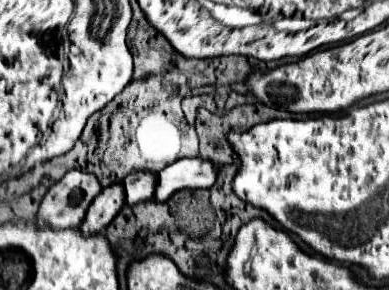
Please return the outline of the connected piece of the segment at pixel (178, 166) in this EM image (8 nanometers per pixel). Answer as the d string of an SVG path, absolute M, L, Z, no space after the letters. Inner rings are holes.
M186 158L166 166L158 174L154 202L164 204L174 192L184 188L210 188L216 182L216 168L202 158Z

